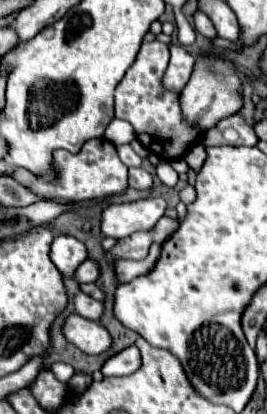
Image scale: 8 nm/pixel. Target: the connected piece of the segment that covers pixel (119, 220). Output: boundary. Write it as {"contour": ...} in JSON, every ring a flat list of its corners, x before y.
{"contour":[[147,197,131,203,113,203,103,211,101,231,105,237,123,239,137,231,151,231,167,209,165,199]]}

